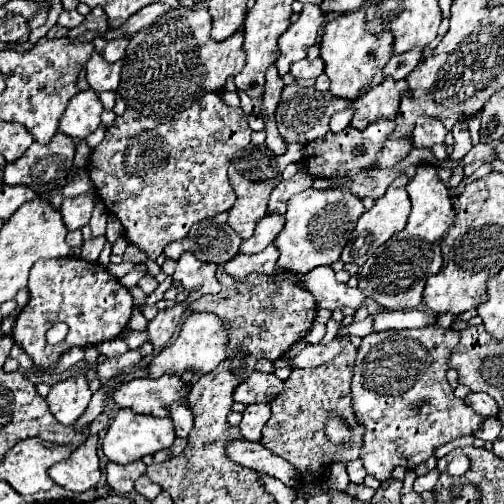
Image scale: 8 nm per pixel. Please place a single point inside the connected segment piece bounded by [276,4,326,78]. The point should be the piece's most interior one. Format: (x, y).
(294, 43)

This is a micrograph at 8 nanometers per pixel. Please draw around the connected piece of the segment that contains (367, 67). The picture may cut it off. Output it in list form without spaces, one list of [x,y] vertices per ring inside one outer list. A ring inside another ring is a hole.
[[[364,8],[350,14],[342,14],[332,22],[328,22],[324,28],[324,36],[320,42],[322,48],[320,56],[326,62],[324,74],[332,82],[330,92],[338,98],[356,100],[360,92],[368,92],[368,88],[374,88],[386,80],[382,70],[392,56],[392,32],[390,30],[384,30],[380,34],[368,32],[364,14],[366,14]]]

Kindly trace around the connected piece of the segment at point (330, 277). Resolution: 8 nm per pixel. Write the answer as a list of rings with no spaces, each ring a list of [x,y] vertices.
[[[318,266],[314,270],[310,270],[308,274],[296,274],[298,282],[302,284],[304,290],[308,290],[314,300],[316,300],[316,308],[326,308],[326,310],[336,310],[336,308],[360,308],[364,304],[364,294],[358,288],[350,288],[348,284],[342,284],[334,278],[334,270],[330,266]]]

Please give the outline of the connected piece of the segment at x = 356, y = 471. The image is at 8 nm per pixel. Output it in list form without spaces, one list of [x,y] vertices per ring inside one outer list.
[[[354,460],[354,462],[348,462],[348,474],[350,474],[352,482],[362,484],[362,480],[366,476],[366,470],[364,470],[364,466],[362,466],[360,460]]]

